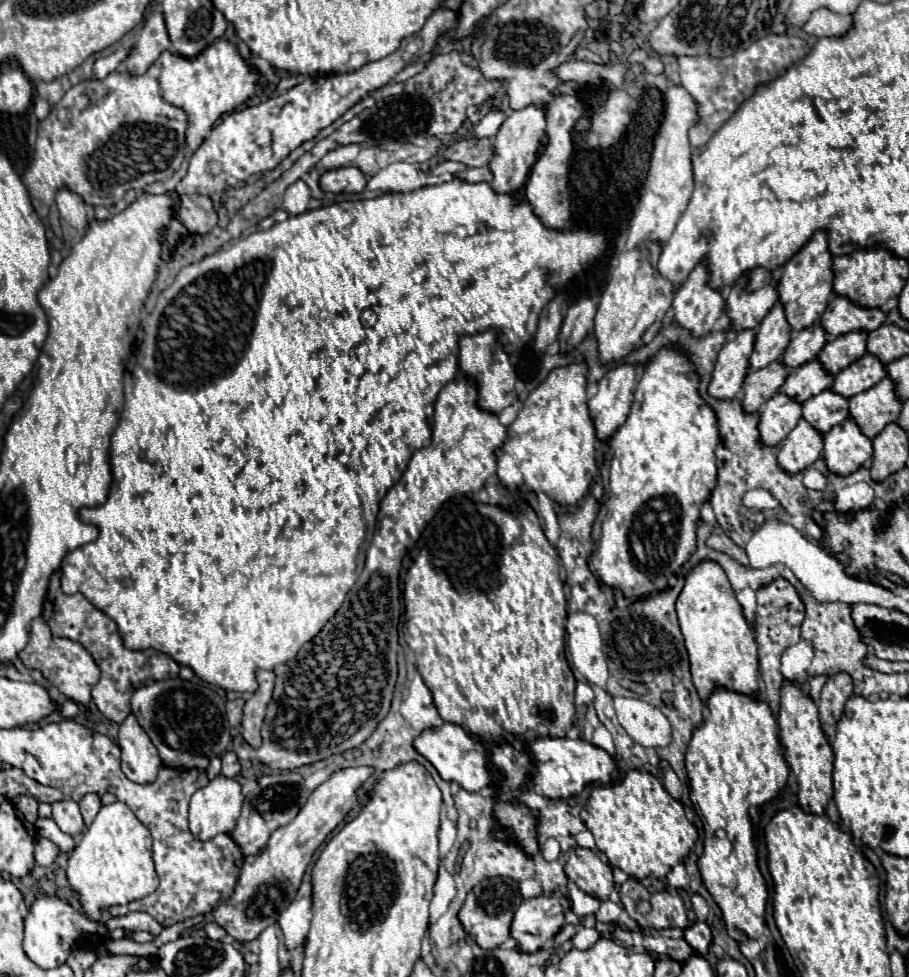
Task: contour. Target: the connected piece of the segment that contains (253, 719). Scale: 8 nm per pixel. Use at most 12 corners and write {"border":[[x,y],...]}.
{"border":[[256,670],[258,690],[246,700],[244,740],[258,748],[274,690],[274,672]]}

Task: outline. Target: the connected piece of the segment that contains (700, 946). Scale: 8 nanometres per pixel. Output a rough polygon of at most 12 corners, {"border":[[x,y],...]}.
{"border":[[696,922],[684,930],[684,938],[700,956],[708,954],[712,932]]}

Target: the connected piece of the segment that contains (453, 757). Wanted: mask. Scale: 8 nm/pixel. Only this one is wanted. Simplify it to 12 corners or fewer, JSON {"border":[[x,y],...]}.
{"border":[[444,722],[414,748],[446,782],[490,786],[488,744]]}

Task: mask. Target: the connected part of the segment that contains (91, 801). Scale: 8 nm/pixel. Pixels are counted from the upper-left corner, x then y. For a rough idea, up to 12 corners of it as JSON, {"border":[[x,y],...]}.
{"border":[[86,794],[78,804],[84,824],[90,826],[102,806],[96,794]]}

